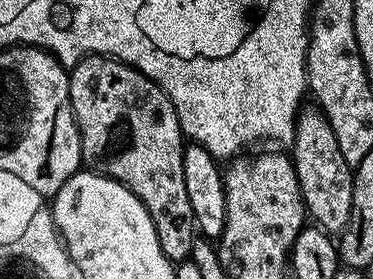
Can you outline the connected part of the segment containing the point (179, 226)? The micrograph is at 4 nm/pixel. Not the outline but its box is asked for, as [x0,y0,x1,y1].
[69,56,198,262]

